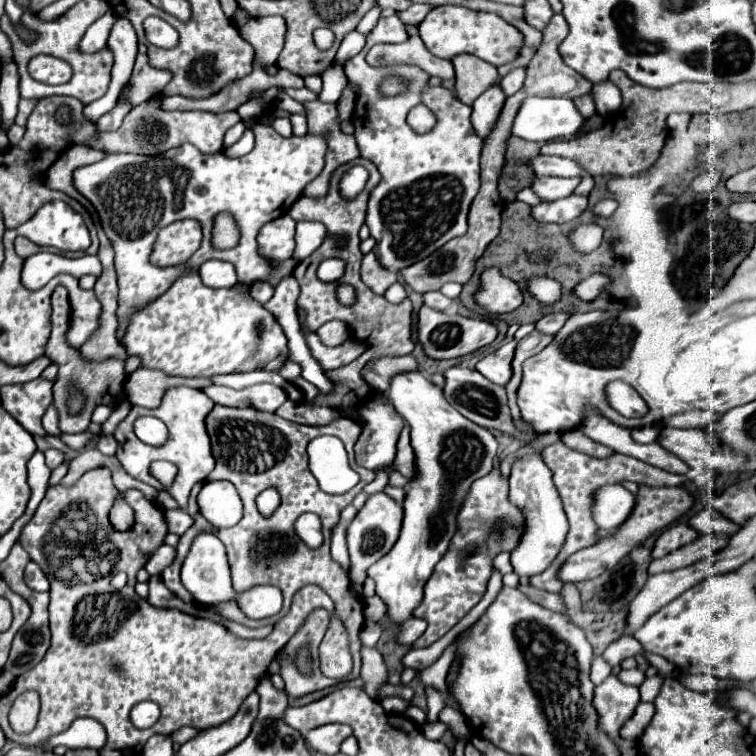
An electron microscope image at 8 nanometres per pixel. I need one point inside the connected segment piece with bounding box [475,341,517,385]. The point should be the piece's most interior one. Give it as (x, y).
(496, 367)

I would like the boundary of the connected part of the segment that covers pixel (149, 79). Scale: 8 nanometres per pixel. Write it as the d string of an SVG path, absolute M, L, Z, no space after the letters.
M137 53L133 73L119 93L119 101L127 101L131 107L149 101L161 93L161 89L171 81L171 73L163 69L153 69L147 55Z

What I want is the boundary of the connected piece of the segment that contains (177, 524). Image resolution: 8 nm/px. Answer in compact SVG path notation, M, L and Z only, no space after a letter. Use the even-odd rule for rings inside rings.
M181 509L165 511L165 517L167 517L167 523L169 523L169 531L175 533L177 537L181 537L193 525L191 515L187 511L181 511Z

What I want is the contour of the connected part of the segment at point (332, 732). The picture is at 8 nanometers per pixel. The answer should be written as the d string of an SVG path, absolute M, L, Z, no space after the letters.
M321 725L317 729L311 729L305 739L307 739L307 745L323 755L335 755L339 753L339 745L345 737L349 737L353 731L349 725Z

